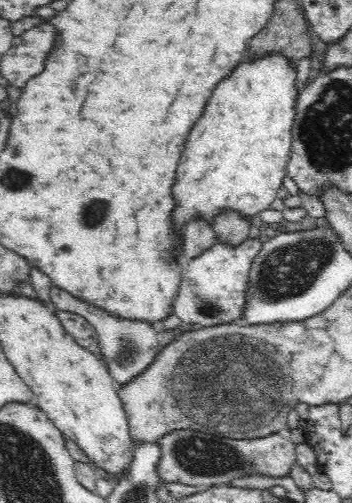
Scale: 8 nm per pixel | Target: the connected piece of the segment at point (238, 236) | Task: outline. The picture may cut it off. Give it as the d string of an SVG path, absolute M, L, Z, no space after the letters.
M227 210L213 219L217 240L236 247L251 238L251 222L247 215Z

